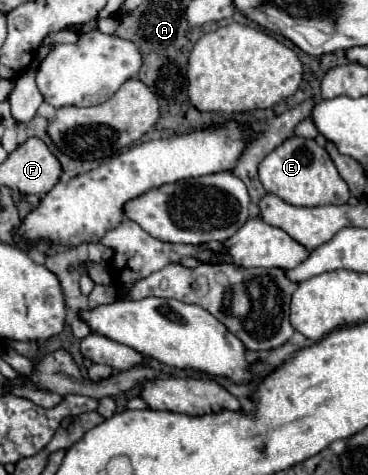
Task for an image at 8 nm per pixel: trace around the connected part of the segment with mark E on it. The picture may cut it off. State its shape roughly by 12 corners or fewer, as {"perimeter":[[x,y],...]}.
{"perimeter":[[291,136],[259,164],[293,206],[347,204],[327,150]]}

